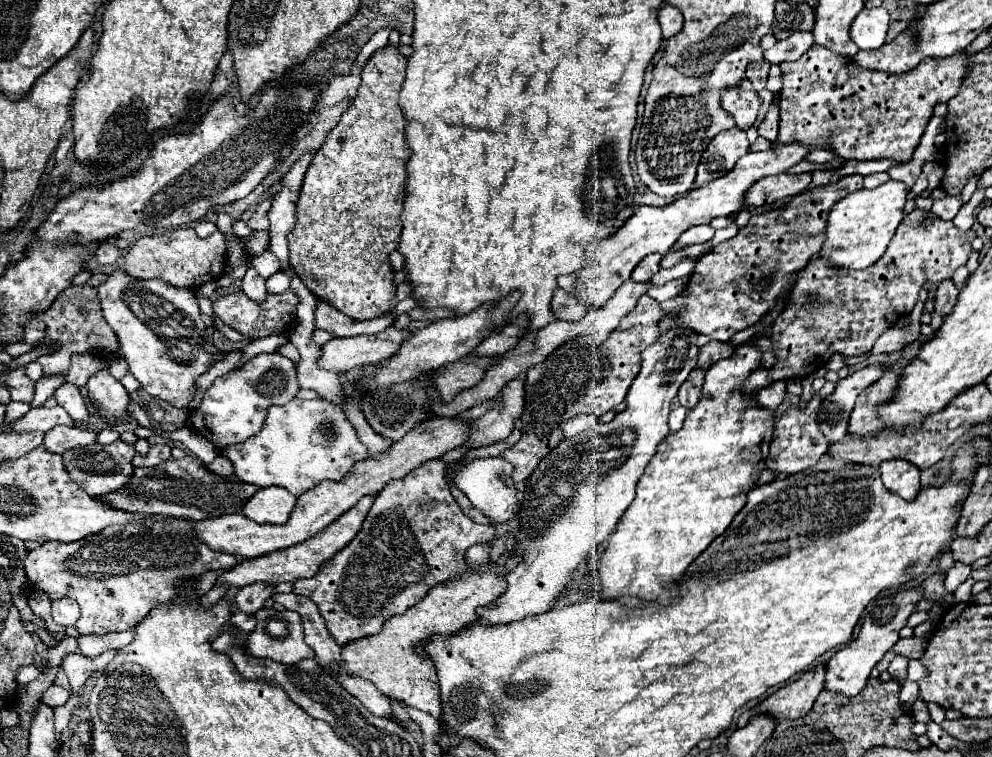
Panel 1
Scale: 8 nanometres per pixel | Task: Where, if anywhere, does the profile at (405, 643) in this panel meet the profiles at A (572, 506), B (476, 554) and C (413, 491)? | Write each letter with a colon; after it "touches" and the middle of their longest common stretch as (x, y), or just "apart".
A: touches (502, 592)
B: touches (476, 567)
C: touches (406, 610)

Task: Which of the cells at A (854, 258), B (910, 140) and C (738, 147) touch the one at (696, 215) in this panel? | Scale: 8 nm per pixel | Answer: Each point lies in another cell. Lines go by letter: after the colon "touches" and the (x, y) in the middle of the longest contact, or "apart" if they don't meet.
A: apart
B: touches (799, 142)
C: touches (724, 174)

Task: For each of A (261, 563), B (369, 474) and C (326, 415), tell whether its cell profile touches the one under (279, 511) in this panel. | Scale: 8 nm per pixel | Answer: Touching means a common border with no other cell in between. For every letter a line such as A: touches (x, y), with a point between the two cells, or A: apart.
A: apart
B: touches (271, 523)
C: touches (280, 487)

